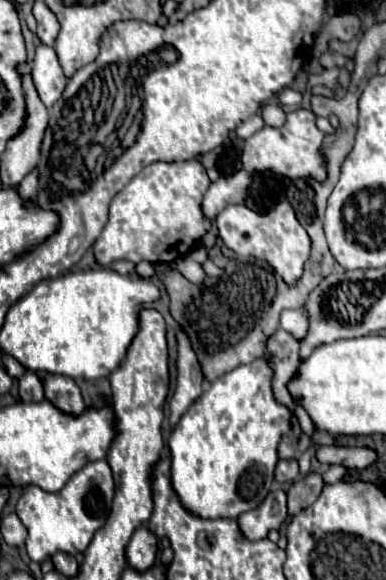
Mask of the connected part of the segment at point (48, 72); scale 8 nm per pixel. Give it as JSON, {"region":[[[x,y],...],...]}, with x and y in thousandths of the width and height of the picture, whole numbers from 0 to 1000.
{"region":[[[96,78],[91,98],[80,105],[80,133],[96,150],[96,160],[106,174],[132,184],[163,160],[174,133],[163,129],[163,119],[153,112],[148,91],[127,78]]]}

